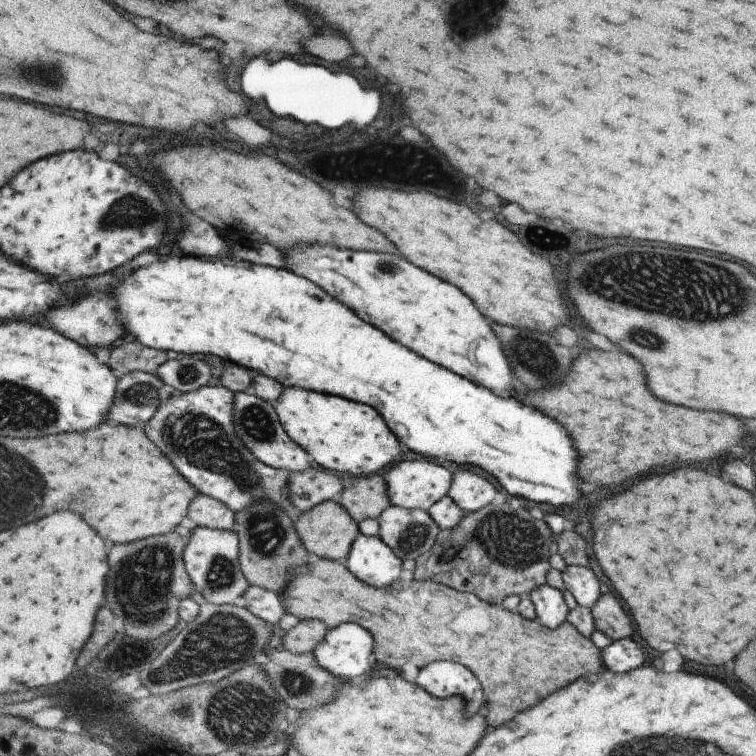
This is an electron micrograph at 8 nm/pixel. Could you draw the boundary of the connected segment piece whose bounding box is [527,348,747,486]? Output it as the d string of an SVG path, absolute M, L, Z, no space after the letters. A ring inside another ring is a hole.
M595 348L589 352L585 350L583 354L579 352L567 380L563 380L559 385L549 386L549 388L559 386L559 388L539 390L541 394L527 396L527 400L533 406L541 408L551 418L557 418L561 424L569 426L569 432L573 432L573 438L577 442L577 450L581 450L581 470L587 468L587 472L581 472L583 480L593 484L603 484L603 486L623 484L627 480L635 480L655 470L673 468L675 462L701 464L701 462L723 458L727 456L729 448L735 448L745 440L747 436L745 426L739 424L737 418L665 404L653 394L649 394L641 364L631 356L621 352L595 350Z

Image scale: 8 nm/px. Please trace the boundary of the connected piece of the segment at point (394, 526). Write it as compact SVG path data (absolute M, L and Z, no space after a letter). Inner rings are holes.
M393 504L376 520L380 537L401 560L417 561L419 558L423 558L436 545L442 530L440 526L437 526L437 522L433 520L433 515L429 514L429 511L409 510Z

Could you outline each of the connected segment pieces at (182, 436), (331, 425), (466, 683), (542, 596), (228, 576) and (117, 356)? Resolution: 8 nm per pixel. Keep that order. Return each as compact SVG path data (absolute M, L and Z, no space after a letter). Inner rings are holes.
M203 386L193 392L173 392L171 400L159 406L155 416L145 422L145 434L167 454L173 466L203 495L224 502L235 512L247 510L253 502L267 500L277 504L293 518L301 514L291 502L289 472L261 462L235 430L236 393L225 386Z
M286 387L275 405L284 429L319 467L341 476L369 476L371 470L377 474L391 468L401 458L403 450L399 438L373 406L301 387Z
M433 662L418 674L417 684L437 698L465 696L471 702L469 712L477 712L485 700L483 686L477 676L457 662Z
M547 583L533 590L528 597L534 605L537 620L543 626L555 630L568 620L570 609L558 588Z
M192 525L186 539L184 559L196 590L209 603L240 604L251 585L241 566L240 535L237 531Z
M137 338L121 345L113 346L106 365L117 374L144 372L157 375L161 364L168 360L167 352L145 346Z

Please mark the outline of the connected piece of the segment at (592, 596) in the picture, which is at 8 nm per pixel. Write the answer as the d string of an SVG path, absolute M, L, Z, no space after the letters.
M566 565L562 573L565 586L574 595L576 604L588 609L593 606L600 596L600 583L595 574L589 568L577 565Z

